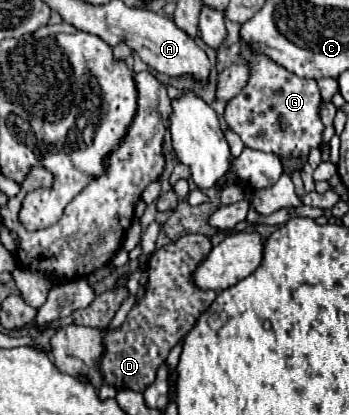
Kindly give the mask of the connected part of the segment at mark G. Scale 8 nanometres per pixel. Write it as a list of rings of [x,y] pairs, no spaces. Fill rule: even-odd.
[[[245,47],[243,55],[249,59],[251,79],[247,87],[225,107],[223,117],[229,129],[235,131],[249,149],[281,157],[307,155],[311,147],[319,147],[323,123],[319,119],[321,95],[317,81],[291,75],[287,69],[271,63],[265,55],[251,51],[251,47]]]

